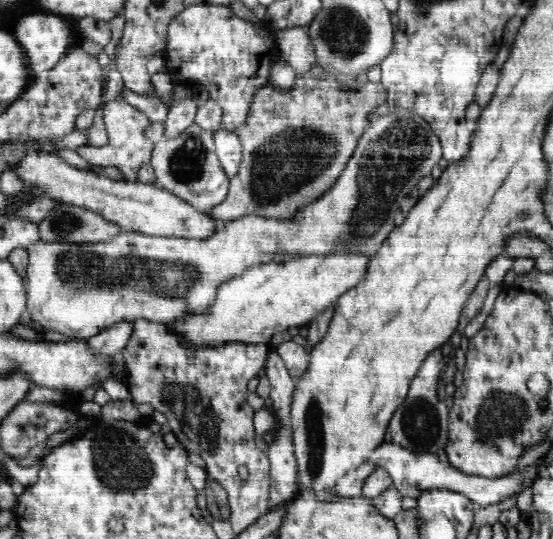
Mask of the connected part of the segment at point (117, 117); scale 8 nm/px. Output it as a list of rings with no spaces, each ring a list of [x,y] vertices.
[[[117,97],[109,101],[103,108],[103,120],[106,126],[106,133],[109,134],[109,146],[82,145],[76,148],[77,154],[89,163],[98,167],[115,166],[119,168],[127,180],[135,180],[135,172],[141,164],[147,164],[151,160],[153,144],[143,136],[143,130],[149,126],[149,120],[143,112],[139,112],[133,105],[126,103],[124,99]]]

